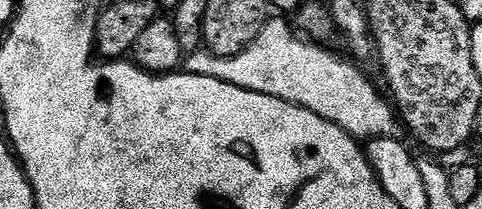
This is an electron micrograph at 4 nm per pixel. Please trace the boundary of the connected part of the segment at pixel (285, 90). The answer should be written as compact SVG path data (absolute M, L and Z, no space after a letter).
M268 18L266 25L264 25L257 37L257 41L253 41L253 45L249 45L249 49L245 49L233 57L221 57L220 59L212 51L200 49L184 58L182 70L189 75L213 77L217 81L225 81L229 85L237 85L246 91L277 97L286 103L304 107L313 113L317 113L317 117L325 117L325 121L333 121L333 125L345 129L345 133L349 133L354 139L360 141L392 138L396 134L397 113L384 96L384 100L379 96L378 89L354 67L356 64L350 58L347 58L348 60L342 59L341 56L334 55L331 51L326 51L323 48L326 46L296 33L293 27L293 32L291 32L290 25L283 19L286 18Z

